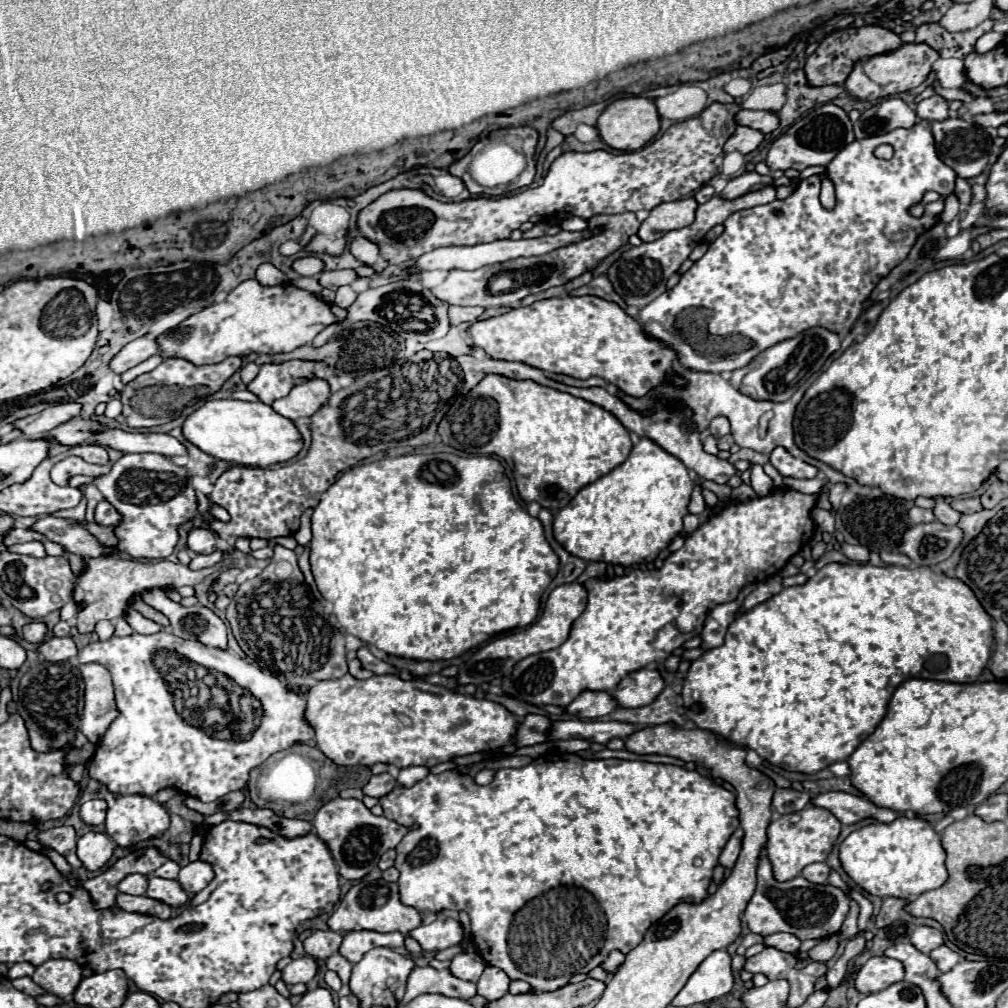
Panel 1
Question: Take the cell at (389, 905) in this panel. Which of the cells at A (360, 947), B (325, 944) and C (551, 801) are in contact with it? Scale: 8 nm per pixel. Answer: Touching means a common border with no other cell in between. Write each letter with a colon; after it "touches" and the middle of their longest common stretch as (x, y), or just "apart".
A: touches (376, 931)
B: touches (336, 931)
C: touches (403, 903)

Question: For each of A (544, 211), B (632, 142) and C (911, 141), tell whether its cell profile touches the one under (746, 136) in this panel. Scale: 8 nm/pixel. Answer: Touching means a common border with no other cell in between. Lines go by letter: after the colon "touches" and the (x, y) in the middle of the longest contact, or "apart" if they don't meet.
A: touches (728, 138)
B: apart
C: apart

